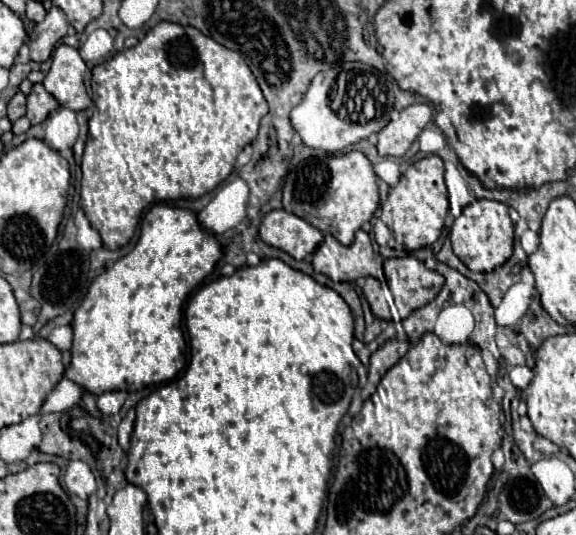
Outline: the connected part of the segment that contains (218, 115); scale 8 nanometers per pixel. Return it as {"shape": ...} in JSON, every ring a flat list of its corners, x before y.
{"shape":[[161,21,151,31,147,31,147,35,135,47,123,49,123,51,115,53,111,59,107,59,105,63,93,67,91,89,93,89,93,101,95,101,95,113,89,119,89,137,87,137,85,153,83,153,83,161,81,161,81,171,83,171,81,209,85,211,85,217,89,219,91,227,99,231,101,241,107,249,119,249,119,247,127,245,129,239,135,235,141,213,155,201,167,203,167,201,177,201,177,199,197,199,205,193,213,191,217,185,221,185,231,175,237,155,243,151,245,145,249,145,257,137,259,121,269,111,267,101,255,81,255,75,251,73,251,69,247,67,247,63,243,61,243,57,237,51,231,51,231,49,219,45,217,41,213,41,211,37,205,37,195,27,185,27,185,25,167,23,167,21]]}

